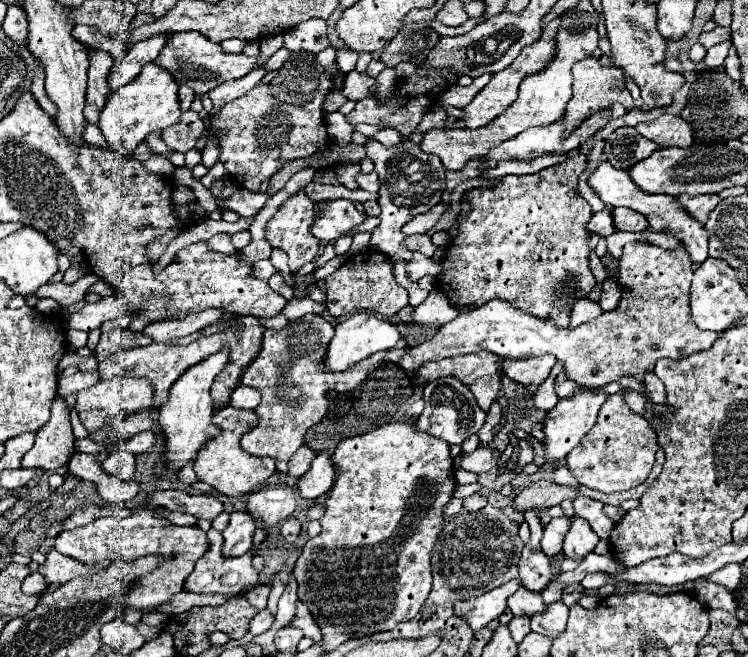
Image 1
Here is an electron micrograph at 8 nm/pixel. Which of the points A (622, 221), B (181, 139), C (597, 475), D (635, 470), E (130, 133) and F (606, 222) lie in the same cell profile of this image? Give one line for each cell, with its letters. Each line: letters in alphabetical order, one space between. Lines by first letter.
A
B
C D
E
F

